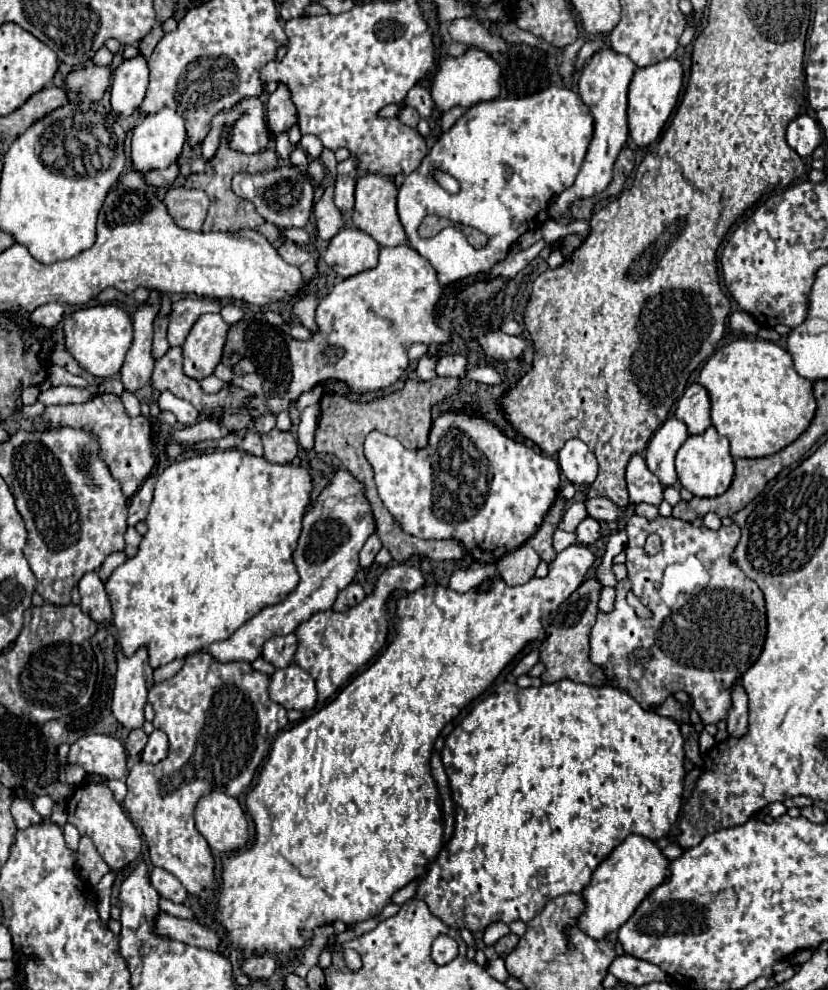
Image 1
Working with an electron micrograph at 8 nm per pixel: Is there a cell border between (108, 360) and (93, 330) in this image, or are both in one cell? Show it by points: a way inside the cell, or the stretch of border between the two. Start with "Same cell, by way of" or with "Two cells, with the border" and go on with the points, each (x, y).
Same cell, by way of (105, 365), (84, 345)

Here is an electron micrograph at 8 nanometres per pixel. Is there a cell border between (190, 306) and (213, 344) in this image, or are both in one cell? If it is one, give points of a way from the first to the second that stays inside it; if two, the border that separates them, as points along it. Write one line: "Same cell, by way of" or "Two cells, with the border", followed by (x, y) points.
Two cells, with the border (182, 346), (189, 331), (191, 331), (201, 315), (205, 313), (220, 313)

